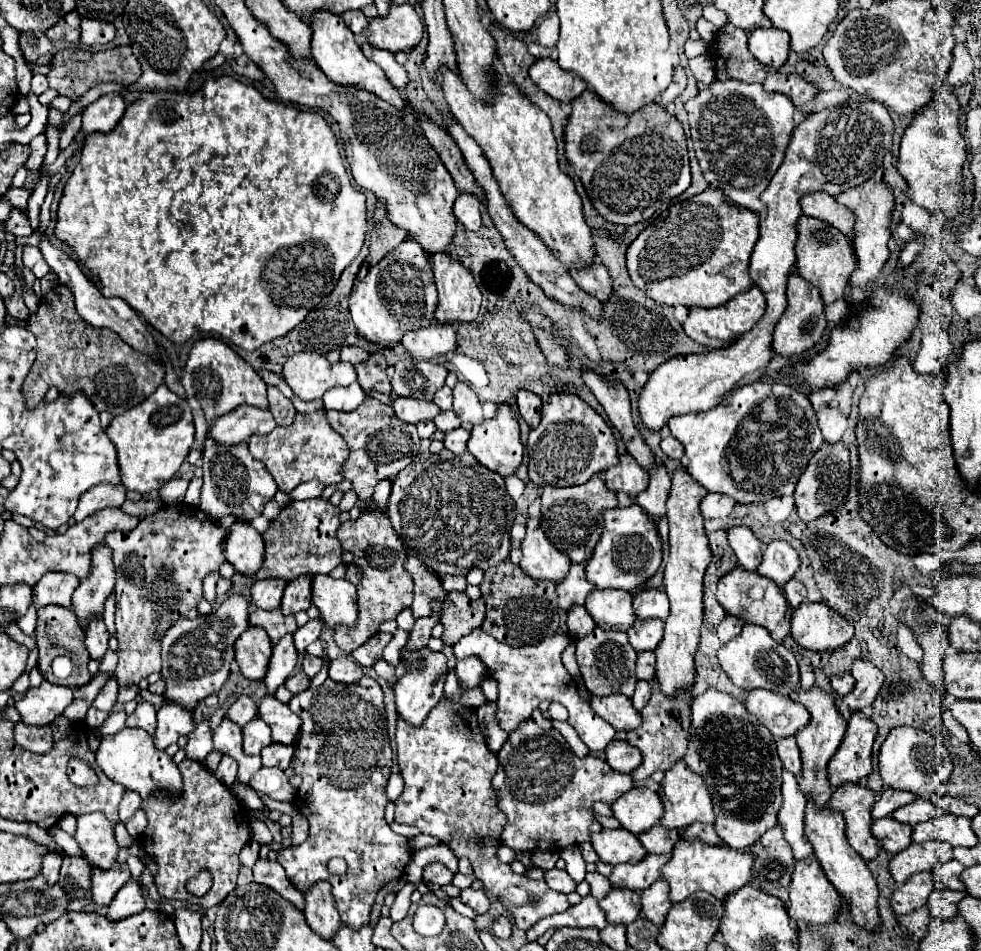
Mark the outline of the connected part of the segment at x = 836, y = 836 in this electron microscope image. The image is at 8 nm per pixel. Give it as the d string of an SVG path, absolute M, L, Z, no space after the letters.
M812 803L806 805L806 835L810 843L814 845L814 855L828 877L828 881L834 885L834 889L844 897L844 901L850 905L850 917L858 927L864 927L866 931L874 933L880 925L878 915L878 887L876 881L862 857L848 845L844 835L844 819L838 811L828 811L826 807L816 809Z

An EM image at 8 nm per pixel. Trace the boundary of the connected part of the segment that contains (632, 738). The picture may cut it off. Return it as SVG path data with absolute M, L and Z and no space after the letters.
M652 681L652 697L648 705L640 711L642 725L628 733L628 743L636 745L642 751L642 765L634 769L634 773L630 775L632 781L644 781L654 771L668 771L676 761L680 761L686 755L690 705L692 705L692 699L686 693L680 693L678 697L662 697L658 683Z

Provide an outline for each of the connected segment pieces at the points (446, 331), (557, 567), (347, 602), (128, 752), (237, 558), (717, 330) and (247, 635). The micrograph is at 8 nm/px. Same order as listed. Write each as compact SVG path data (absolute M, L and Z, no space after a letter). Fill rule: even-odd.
M428 325L406 333L400 343L410 357L430 361L456 347L456 331L452 325Z
M530 517L526 525L528 533L522 541L522 571L526 571L536 581L558 583L570 571L570 557L560 553L544 535L538 517Z
M330 575L312 577L312 603L318 607L326 625L338 623L352 625L358 617L356 587L346 579L334 579Z
M124 727L122 731L118 731L114 735L104 735L100 739L100 747L96 751L96 763L114 783L120 783L126 789L138 791L142 795L142 799L146 799L150 793L162 797L160 791L166 791L170 801L176 801L180 797L182 775L180 775L176 763L164 751L154 747L152 737L144 729ZM172 789L176 789L176 793L172 793Z
M232 523L228 539L224 543L224 557L234 567L234 571L246 577L254 577L254 573L262 567L264 557L262 535L250 523Z
M754 285L750 291L736 295L732 301L728 301L722 307L714 307L714 309L694 307L694 309L690 309L690 315L684 323L684 331L696 343L700 343L708 349L722 349L722 347L728 347L730 343L734 343L744 333L748 333L760 321L764 311L766 311L766 299L764 299L762 291Z
M248 627L234 643L234 653L244 677L262 679L272 655L270 637L266 637L264 629Z

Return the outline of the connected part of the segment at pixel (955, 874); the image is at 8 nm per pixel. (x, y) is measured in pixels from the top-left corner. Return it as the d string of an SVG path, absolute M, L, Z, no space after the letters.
M948 861L948 863L942 863L938 865L932 873L934 873L934 879L938 885L946 887L946 889L954 889L954 891L964 891L964 885L960 881L960 873L964 871L964 867L958 863L958 861Z

